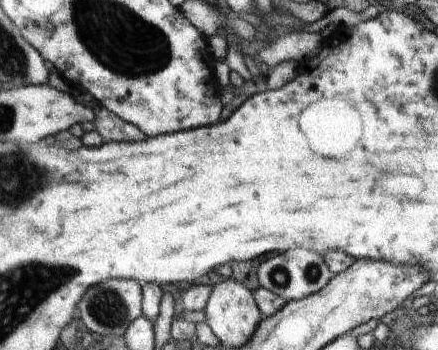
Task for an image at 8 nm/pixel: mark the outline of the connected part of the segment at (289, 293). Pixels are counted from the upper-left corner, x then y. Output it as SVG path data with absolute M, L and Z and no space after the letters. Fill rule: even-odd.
M303 247L291 248L283 253L270 255L257 269L259 285L263 289L279 295L286 302L299 301L304 297L317 293L327 285L332 276L329 267L325 265L322 254Z

